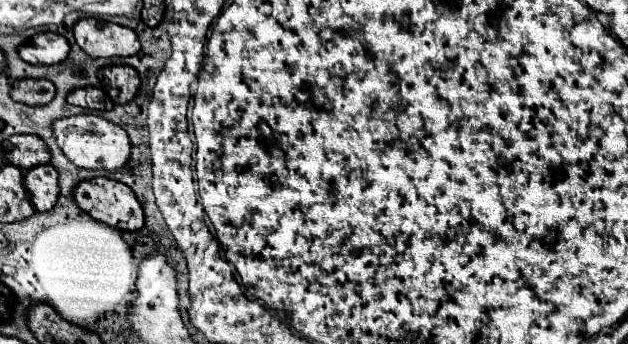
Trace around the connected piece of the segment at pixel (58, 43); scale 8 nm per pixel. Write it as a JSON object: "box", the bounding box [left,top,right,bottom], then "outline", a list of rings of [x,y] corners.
{"box":[18,32,70,64],"outline":[[[54,32],[36,34],[26,44],[18,48],[18,54],[22,60],[30,64],[60,64],[68,58],[70,42]]]}

